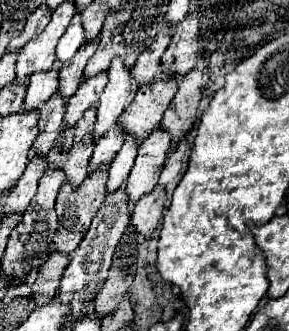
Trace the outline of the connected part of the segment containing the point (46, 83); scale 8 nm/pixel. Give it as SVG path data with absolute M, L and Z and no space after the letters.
M55 64L51 72L45 72L43 76L31 76L31 84L27 88L27 96L23 102L21 112L33 112L39 110L55 92L57 92L57 74L61 64Z

